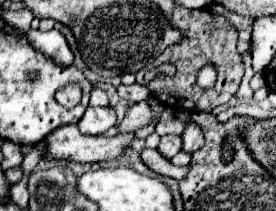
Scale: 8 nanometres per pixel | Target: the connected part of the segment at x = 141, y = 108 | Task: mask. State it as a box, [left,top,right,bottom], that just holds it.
[117,102,151,134]

